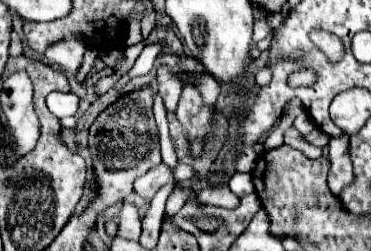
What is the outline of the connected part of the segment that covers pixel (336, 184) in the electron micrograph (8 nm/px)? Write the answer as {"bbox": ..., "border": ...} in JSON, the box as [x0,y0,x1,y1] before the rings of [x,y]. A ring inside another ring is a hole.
{"bbox":[328,136,354,194],"border":[[[348,136],[330,138],[330,174],[328,174],[328,186],[334,194],[340,194],[346,186],[354,182],[354,170],[348,156]]]}

